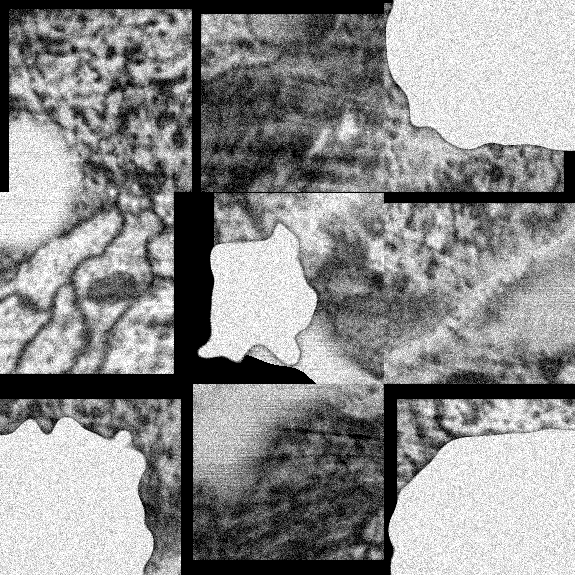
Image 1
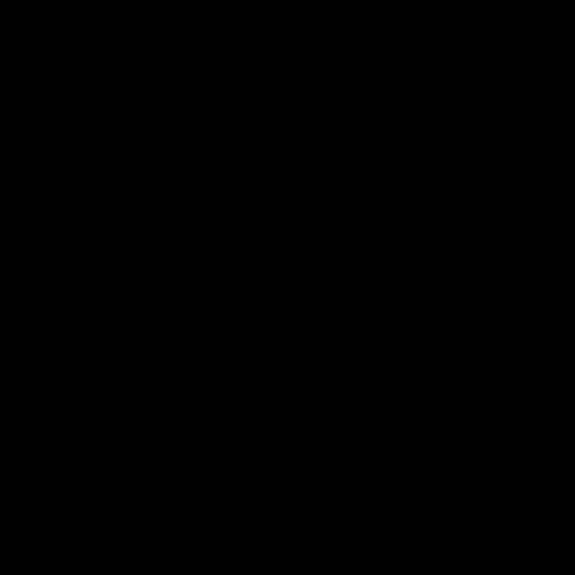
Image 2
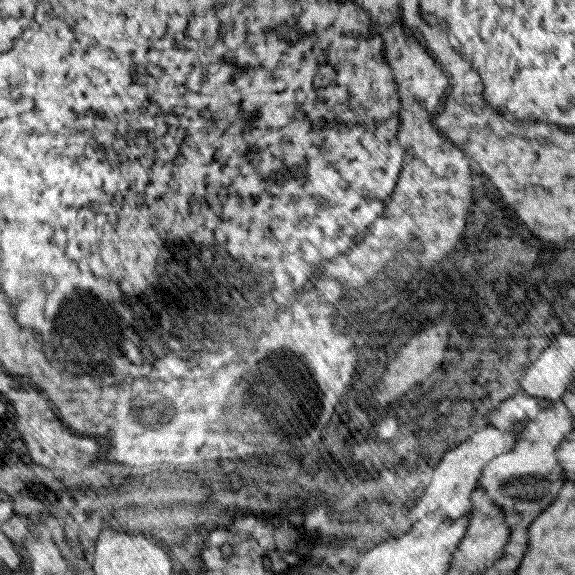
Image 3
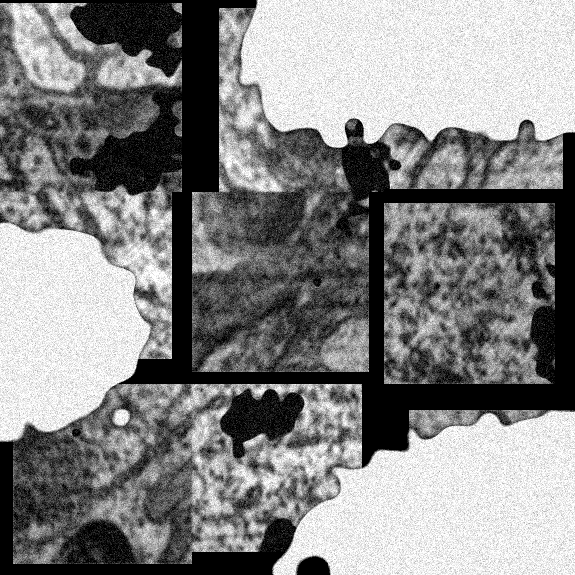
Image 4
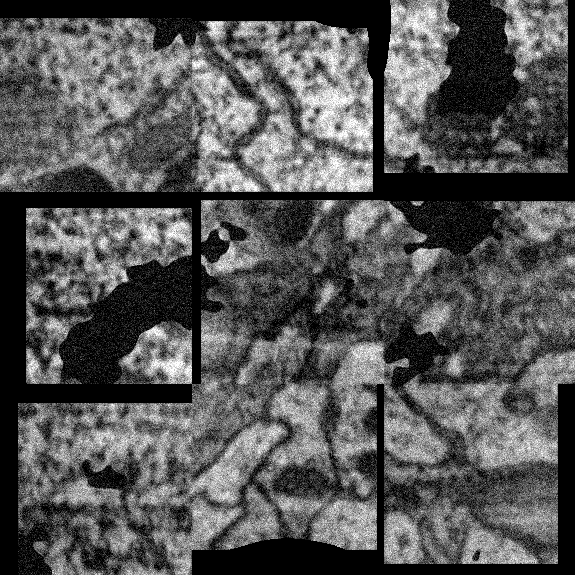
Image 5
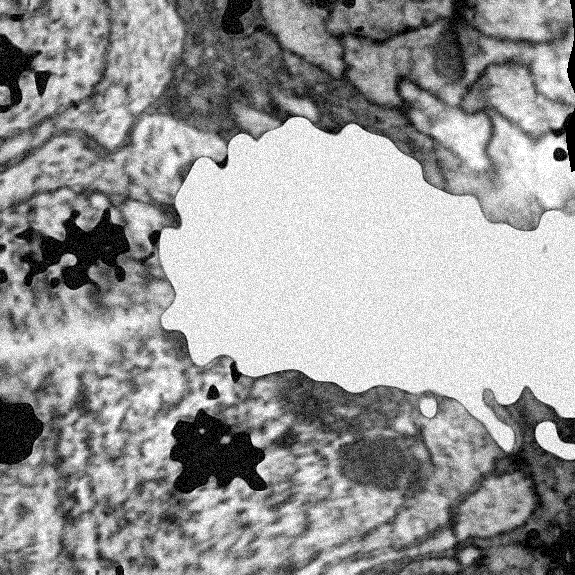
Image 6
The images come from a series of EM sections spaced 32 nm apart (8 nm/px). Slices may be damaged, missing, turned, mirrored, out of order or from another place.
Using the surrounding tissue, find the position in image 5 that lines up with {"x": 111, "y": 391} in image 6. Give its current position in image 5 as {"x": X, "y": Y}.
{"x": 61, "y": 291}

